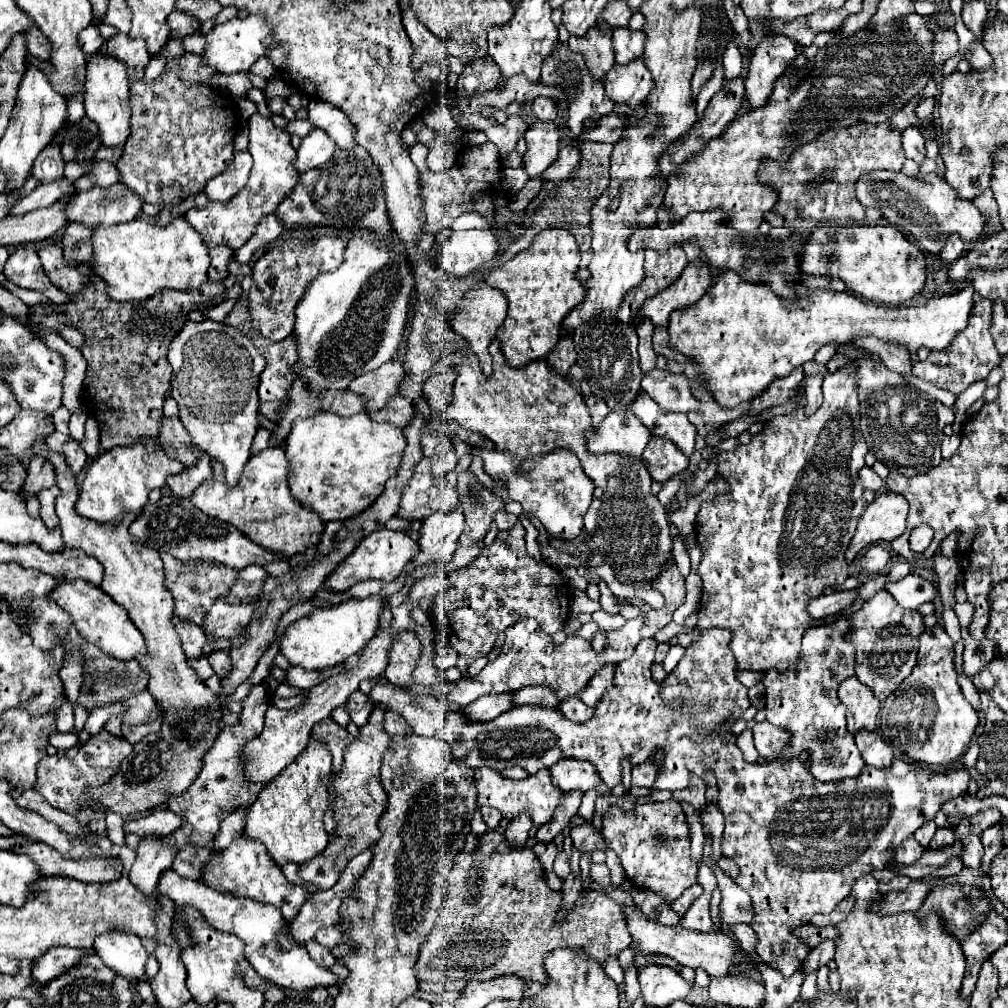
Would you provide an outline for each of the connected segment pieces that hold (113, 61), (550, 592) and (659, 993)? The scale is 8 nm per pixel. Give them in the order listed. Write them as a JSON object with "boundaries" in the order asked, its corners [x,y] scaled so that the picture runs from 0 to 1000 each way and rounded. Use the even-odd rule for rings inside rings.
{"boundaries":[[[[89,55],[85,63],[85,114],[97,124],[103,146],[121,146],[129,134],[129,82],[125,64],[109,55]]],[[[512,519],[508,525],[504,527],[496,527],[492,537],[480,545],[464,563],[460,562],[460,564],[455,564],[446,570],[446,567],[438,568],[435,571],[429,571],[428,569],[423,572],[433,572],[435,576],[438,578],[444,578],[444,571],[446,571],[447,579],[444,578],[444,582],[440,586],[435,586],[435,590],[439,590],[440,596],[438,603],[432,601],[428,604],[429,612],[434,623],[444,632],[446,640],[450,642],[450,646],[454,648],[454,656],[452,656],[452,664],[458,668],[458,670],[464,670],[464,662],[470,654],[474,652],[482,652],[488,642],[490,642],[490,636],[492,636],[492,630],[496,626],[502,626],[508,618],[516,616],[516,614],[522,614],[522,612],[528,612],[534,616],[534,620],[544,628],[544,630],[550,630],[552,626],[556,626],[563,614],[563,602],[565,602],[565,590],[563,590],[563,580],[560,578],[556,566],[552,566],[550,563],[542,561],[542,559],[532,559],[524,547],[522,547],[522,537],[520,537],[520,531],[522,531],[522,525],[518,523],[518,519]]],[[[643,957],[635,961],[635,979],[641,997],[663,999],[671,991],[679,991],[687,981],[687,975],[677,971],[673,963],[665,959]]]]}

